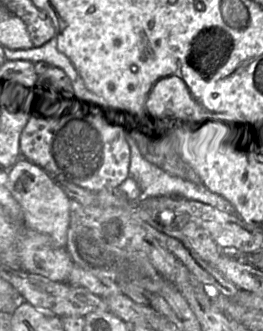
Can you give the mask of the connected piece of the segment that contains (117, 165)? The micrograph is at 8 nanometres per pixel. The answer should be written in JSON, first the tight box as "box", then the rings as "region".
{"box":[20,101,129,191],"region":[[[74,101],[37,107],[20,138],[21,158],[42,168],[56,181],[67,181],[88,191],[118,190],[129,177],[129,149],[121,132],[102,115]]]}

